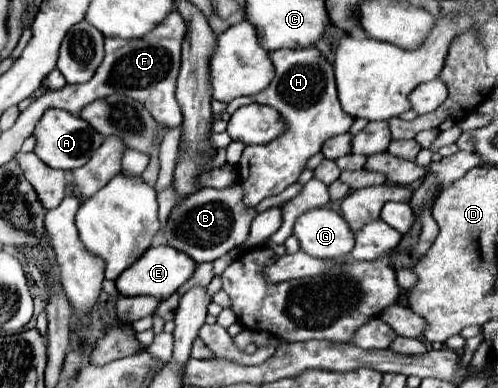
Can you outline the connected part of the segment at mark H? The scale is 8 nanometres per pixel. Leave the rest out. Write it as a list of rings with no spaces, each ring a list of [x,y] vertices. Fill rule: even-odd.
[[[317,48],[275,50],[269,56],[275,64],[275,78],[263,92],[255,96],[255,100],[259,104],[273,106],[289,122],[289,130],[269,144],[245,146],[237,164],[239,182],[245,192],[245,206],[257,206],[263,198],[279,194],[289,184],[297,182],[305,162],[321,150],[323,142],[331,136],[345,134],[353,124],[353,118],[341,110],[333,66]]]

